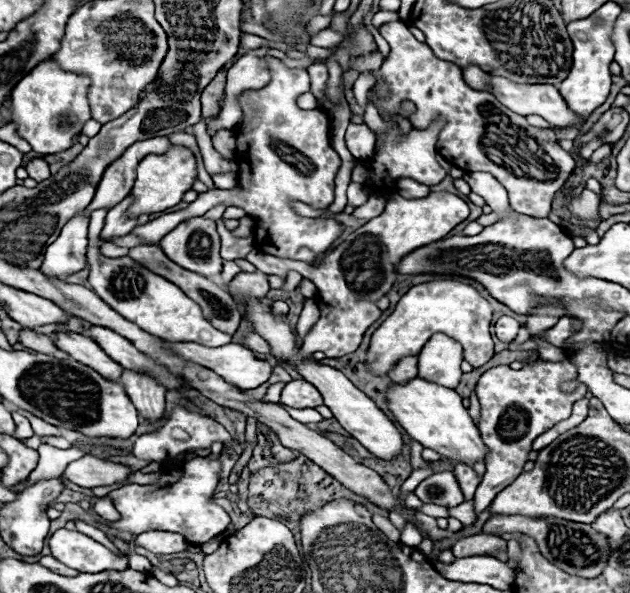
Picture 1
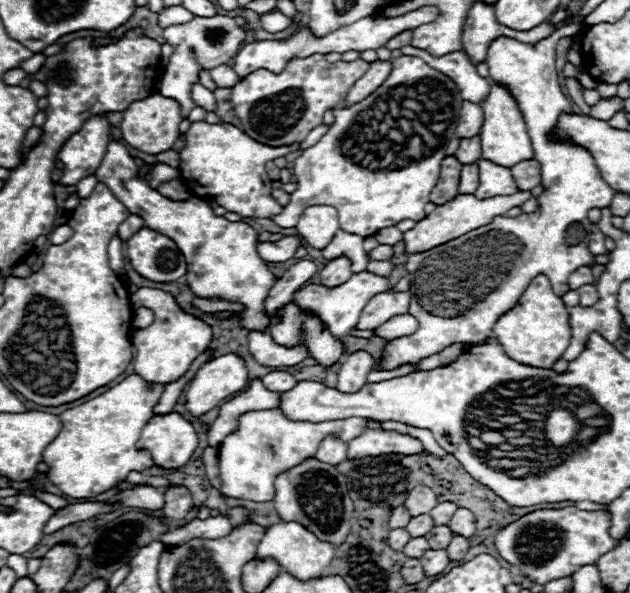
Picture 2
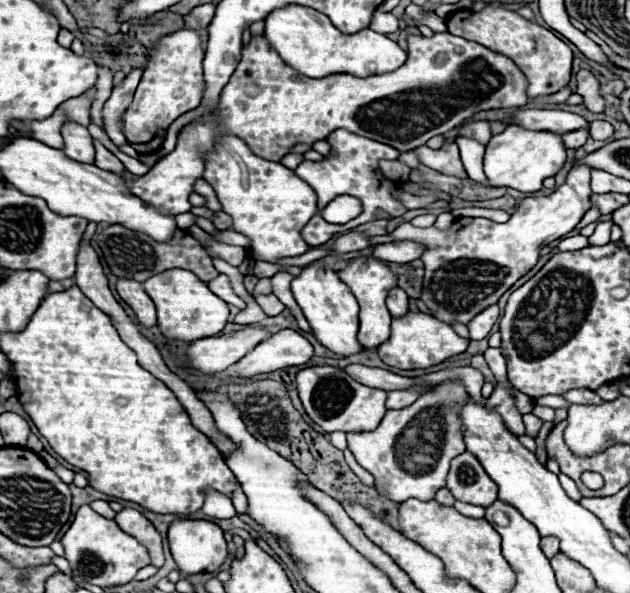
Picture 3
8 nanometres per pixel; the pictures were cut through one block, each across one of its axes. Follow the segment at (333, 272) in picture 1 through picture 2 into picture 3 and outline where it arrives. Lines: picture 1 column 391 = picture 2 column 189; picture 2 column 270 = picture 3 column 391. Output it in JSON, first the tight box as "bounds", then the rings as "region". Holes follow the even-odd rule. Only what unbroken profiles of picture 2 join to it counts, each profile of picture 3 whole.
{"bounds":[338,258,396,350],"region":[[[356,258],[354,262],[350,262],[344,270],[338,272],[340,278],[348,284],[350,292],[356,296],[358,304],[360,304],[360,330],[358,330],[358,342],[364,346],[364,350],[374,350],[378,348],[382,342],[386,342],[392,334],[390,330],[390,312],[386,308],[386,296],[388,290],[396,286],[396,278],[394,274],[388,270],[386,264],[382,264],[376,258]]]}

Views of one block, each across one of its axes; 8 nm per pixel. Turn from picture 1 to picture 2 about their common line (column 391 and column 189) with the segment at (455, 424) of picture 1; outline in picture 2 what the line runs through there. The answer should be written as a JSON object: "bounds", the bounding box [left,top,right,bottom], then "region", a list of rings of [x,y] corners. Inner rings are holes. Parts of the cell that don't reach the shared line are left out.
{"bounds":[186,354,248,416],"region":[[[224,354],[206,362],[194,376],[186,392],[186,408],[202,416],[226,396],[240,392],[248,384],[248,368],[238,354]]]}

